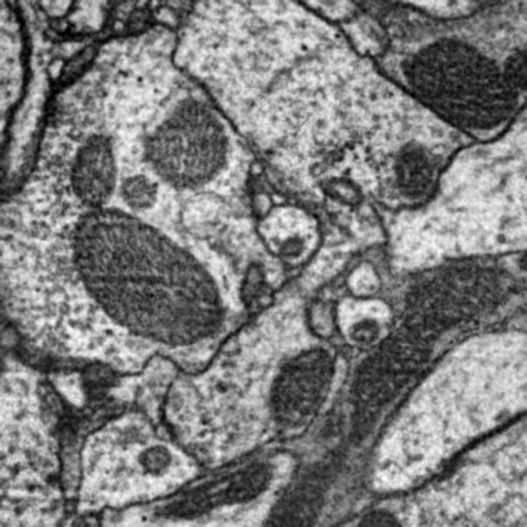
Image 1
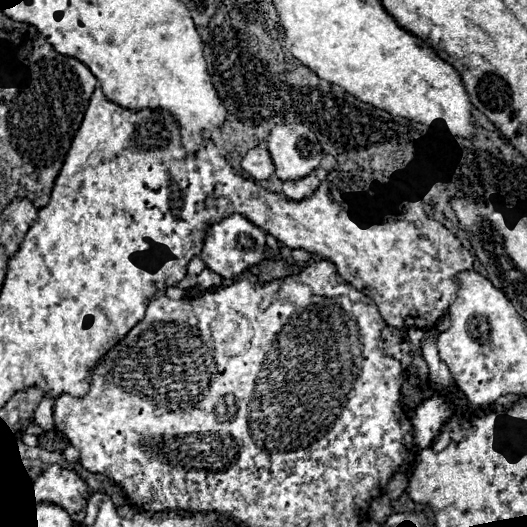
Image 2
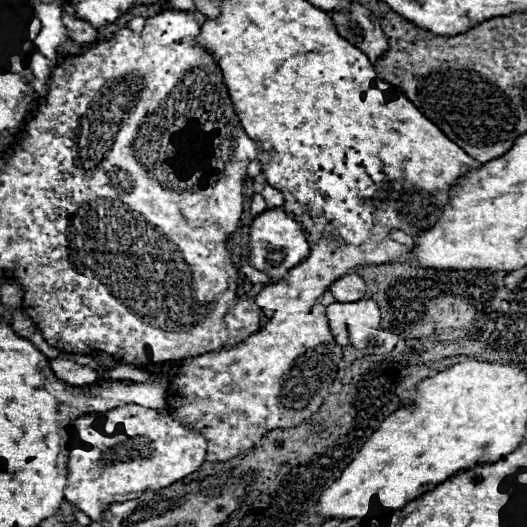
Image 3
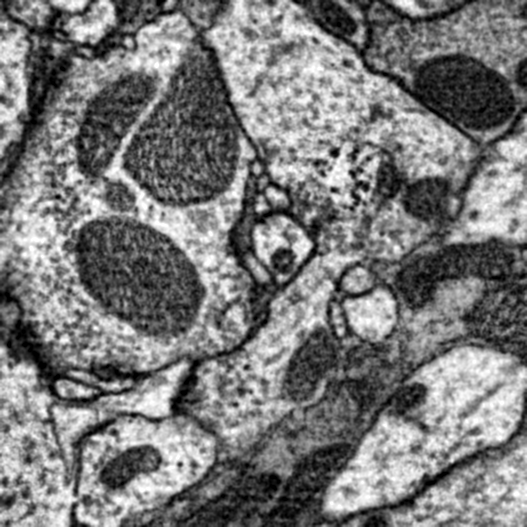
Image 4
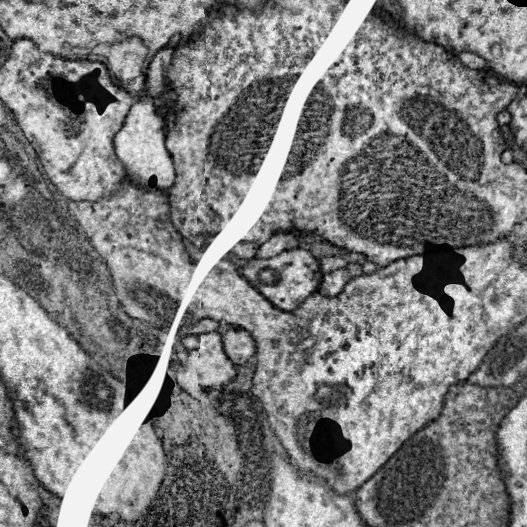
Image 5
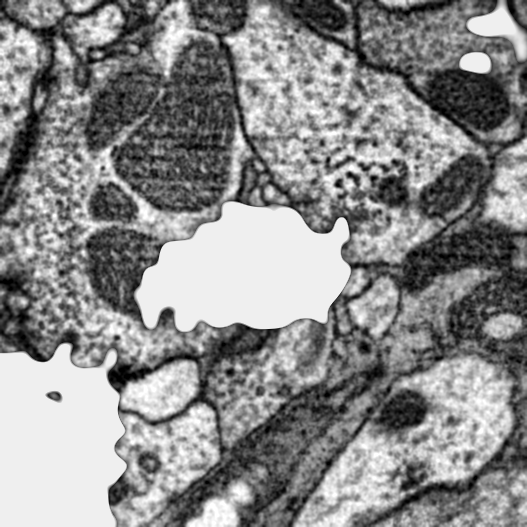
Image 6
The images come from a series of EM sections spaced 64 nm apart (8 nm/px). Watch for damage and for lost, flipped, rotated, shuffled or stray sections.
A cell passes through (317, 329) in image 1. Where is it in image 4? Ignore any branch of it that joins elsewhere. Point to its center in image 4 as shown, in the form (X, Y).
(337, 316)

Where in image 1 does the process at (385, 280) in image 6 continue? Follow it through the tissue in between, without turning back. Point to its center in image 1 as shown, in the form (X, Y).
(363, 322)

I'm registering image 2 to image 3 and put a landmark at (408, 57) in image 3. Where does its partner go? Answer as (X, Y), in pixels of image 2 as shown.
(19, 183)

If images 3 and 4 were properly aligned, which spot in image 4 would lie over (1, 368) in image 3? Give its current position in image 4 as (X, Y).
(1, 391)

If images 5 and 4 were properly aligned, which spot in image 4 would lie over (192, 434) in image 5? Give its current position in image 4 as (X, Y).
(431, 323)

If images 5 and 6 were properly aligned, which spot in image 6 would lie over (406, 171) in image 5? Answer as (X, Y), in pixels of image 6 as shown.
(157, 143)

